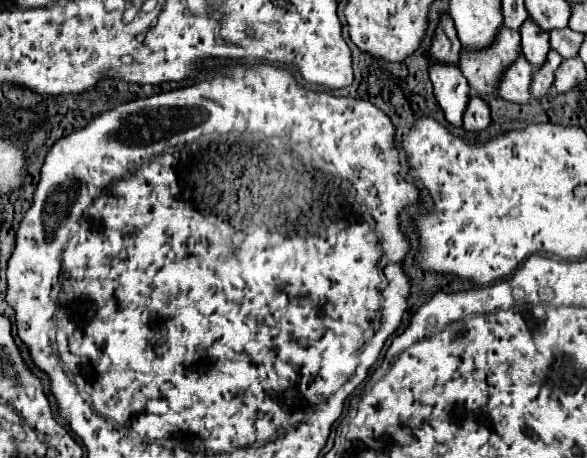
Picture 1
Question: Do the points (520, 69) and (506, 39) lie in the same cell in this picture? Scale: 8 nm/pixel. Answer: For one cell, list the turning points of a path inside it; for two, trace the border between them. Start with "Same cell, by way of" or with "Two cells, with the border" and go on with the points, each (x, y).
Two cells, with the border (497, 94), (497, 82), (501, 74), (505, 71), (505, 68), (509, 67), (509, 64), (513, 63), (517, 54), (521, 52)

